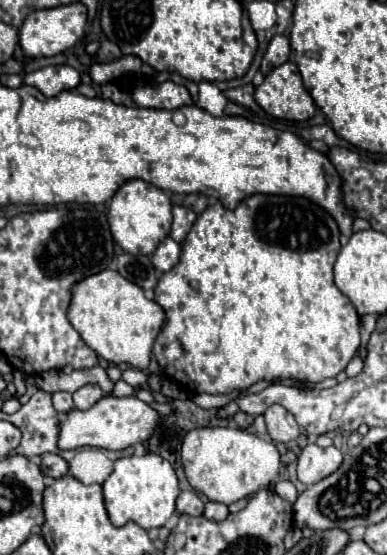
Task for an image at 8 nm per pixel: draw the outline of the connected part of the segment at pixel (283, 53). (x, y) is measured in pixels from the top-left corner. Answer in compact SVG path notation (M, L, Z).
M274 35L266 53L264 53L264 59L262 59L262 65L260 65L260 71L264 75L268 75L272 69L276 69L278 65L286 63L290 59L290 41L288 37L284 35Z

